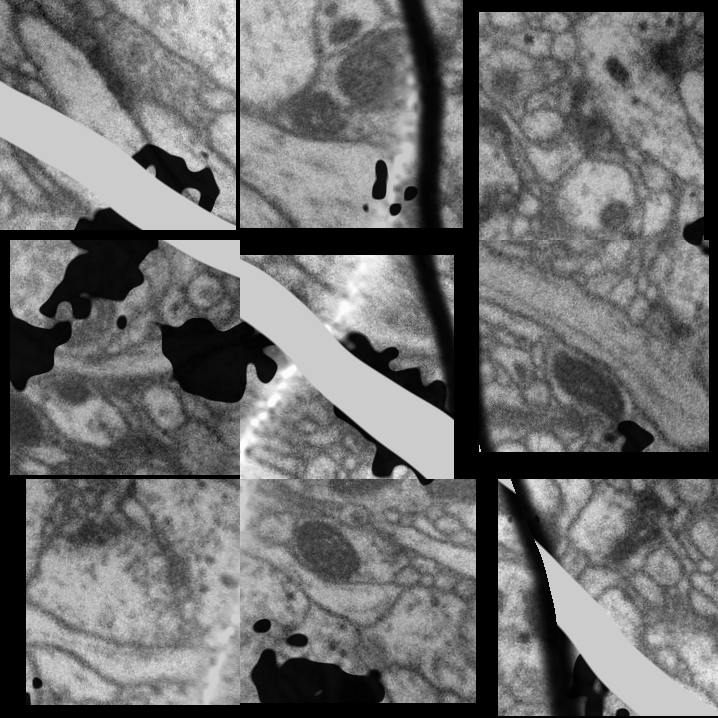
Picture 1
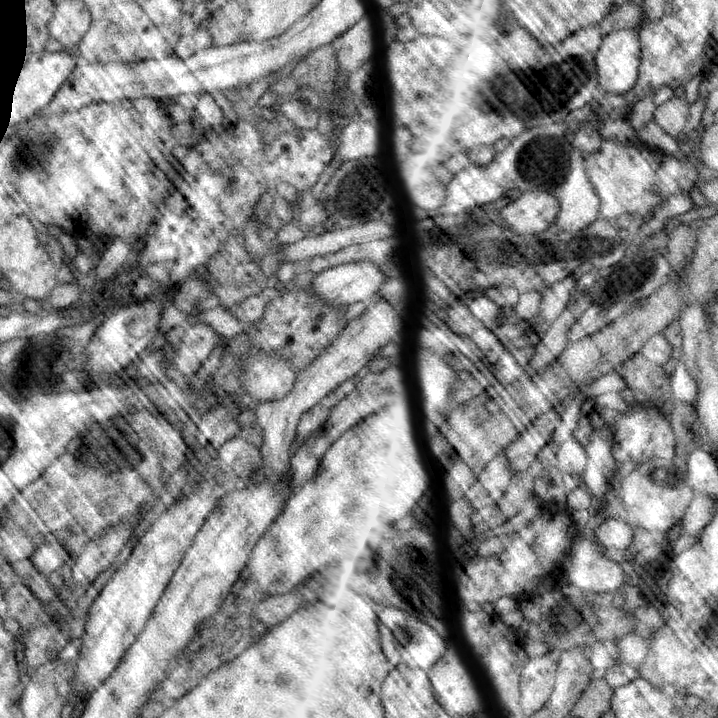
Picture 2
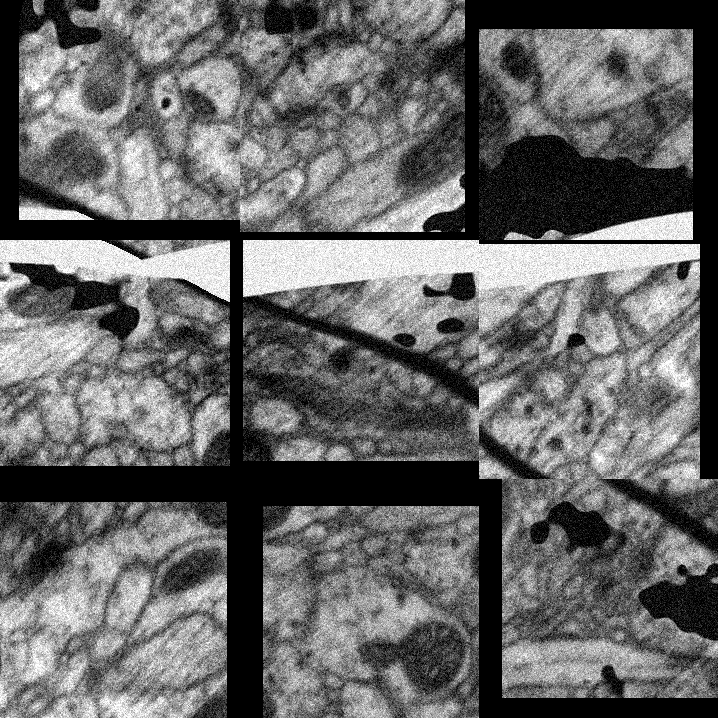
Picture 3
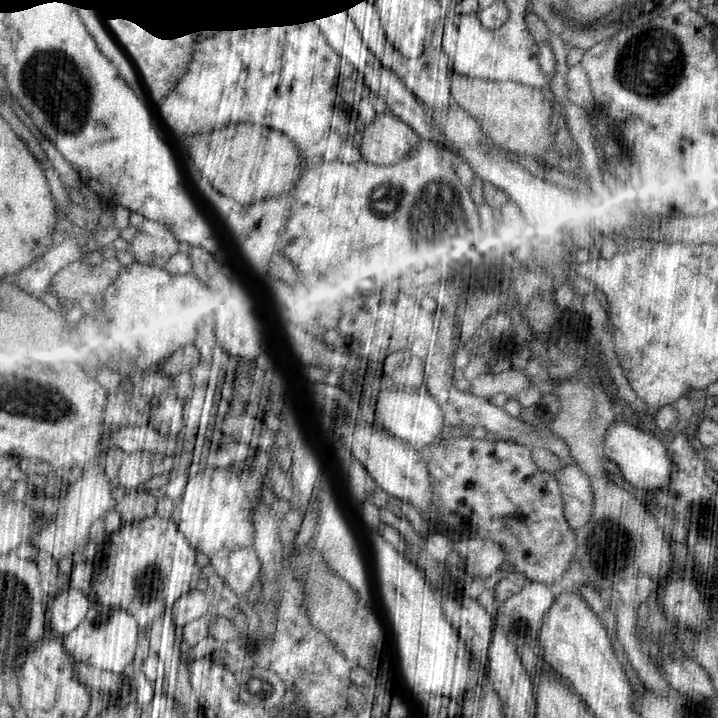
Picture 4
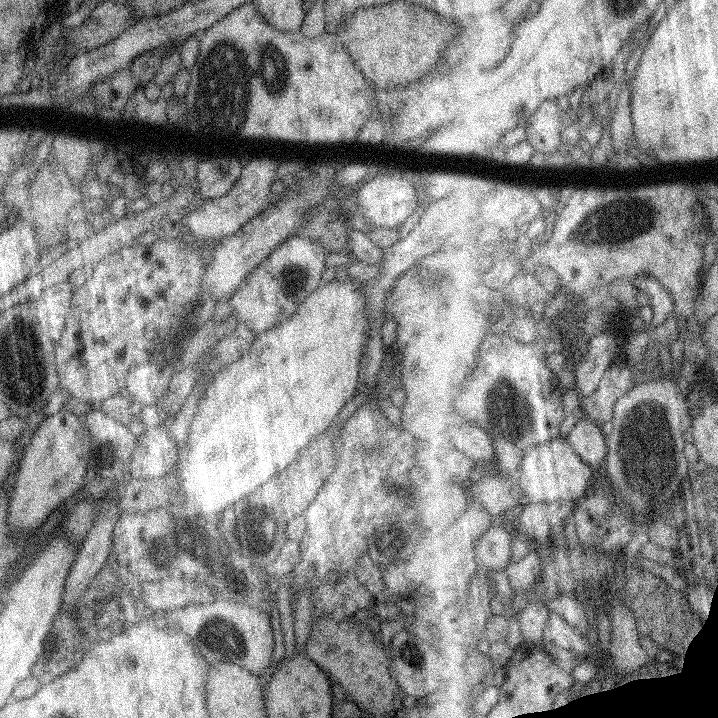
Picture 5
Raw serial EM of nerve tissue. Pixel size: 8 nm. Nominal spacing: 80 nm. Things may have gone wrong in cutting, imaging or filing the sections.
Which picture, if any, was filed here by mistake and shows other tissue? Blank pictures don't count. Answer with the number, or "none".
none

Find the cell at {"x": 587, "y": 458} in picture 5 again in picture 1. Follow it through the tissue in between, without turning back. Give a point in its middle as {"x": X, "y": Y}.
{"x": 658, "y": 207}

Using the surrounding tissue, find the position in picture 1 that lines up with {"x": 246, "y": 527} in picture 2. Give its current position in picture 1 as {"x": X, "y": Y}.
{"x": 224, "y": 179}

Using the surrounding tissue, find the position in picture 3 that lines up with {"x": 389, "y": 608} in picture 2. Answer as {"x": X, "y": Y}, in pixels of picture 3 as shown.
{"x": 513, "y": 91}

